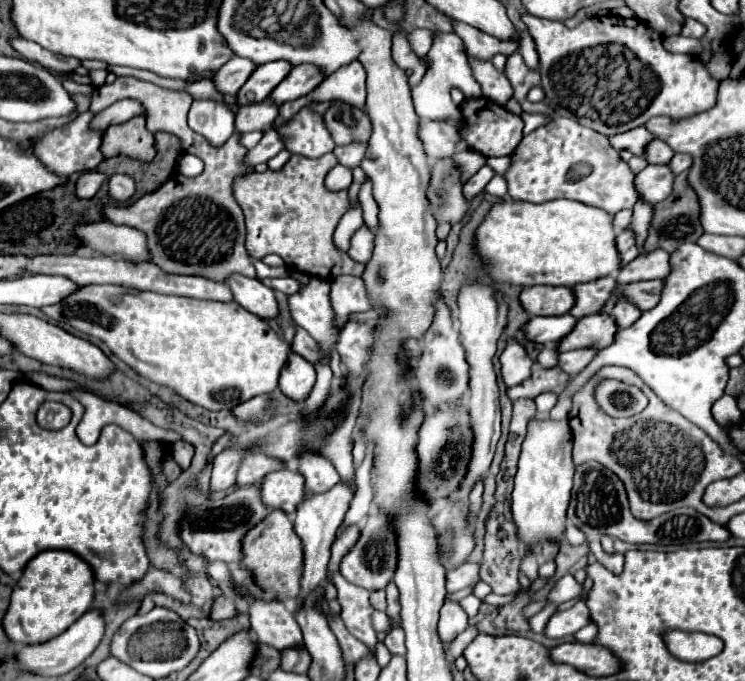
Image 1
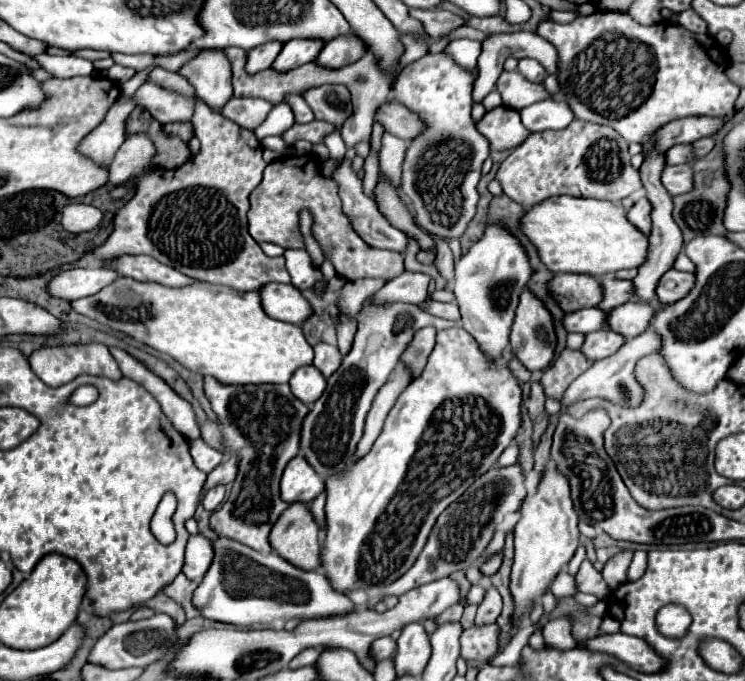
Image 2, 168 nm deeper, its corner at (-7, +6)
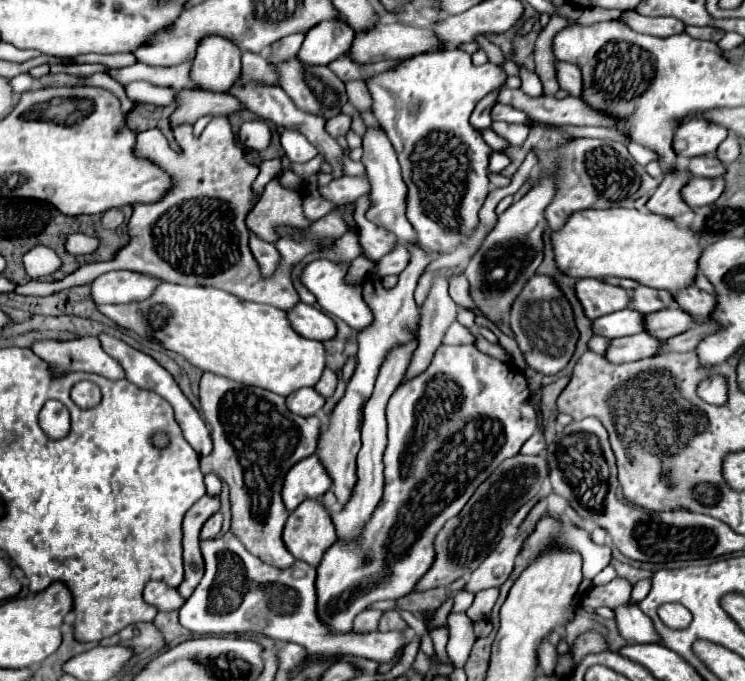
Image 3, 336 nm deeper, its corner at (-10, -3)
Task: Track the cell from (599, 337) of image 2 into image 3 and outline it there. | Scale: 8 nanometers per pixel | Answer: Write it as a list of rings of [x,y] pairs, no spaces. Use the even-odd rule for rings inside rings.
[[[648,332],[624,336],[624,338],[614,338],[608,352],[606,352],[606,358],[616,364],[634,362],[640,358],[648,358],[648,356],[658,354],[662,350],[662,344],[664,344],[662,340],[650,336]]]

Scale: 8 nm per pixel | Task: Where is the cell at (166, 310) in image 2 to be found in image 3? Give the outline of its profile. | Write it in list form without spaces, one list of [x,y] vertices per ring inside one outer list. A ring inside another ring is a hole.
[[[164,282],[144,302],[98,306],[98,310],[118,326],[142,338],[150,336],[162,342],[166,350],[182,354],[204,372],[216,372],[250,386],[266,388],[274,394],[288,396],[298,388],[314,388],[326,368],[324,344],[298,336],[284,310],[240,300],[224,290]]]

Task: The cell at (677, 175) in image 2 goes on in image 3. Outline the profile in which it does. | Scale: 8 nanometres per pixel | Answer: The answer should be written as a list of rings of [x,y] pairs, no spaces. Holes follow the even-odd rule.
[[[692,178],[688,186],[682,190],[682,196],[692,208],[708,206],[714,204],[718,196],[722,196],[724,186],[724,178]]]

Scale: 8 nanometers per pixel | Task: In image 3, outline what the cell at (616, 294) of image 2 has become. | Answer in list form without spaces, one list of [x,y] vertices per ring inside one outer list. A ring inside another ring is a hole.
[[[638,286],[636,290],[630,292],[630,296],[632,296],[632,308],[648,314],[676,306],[674,294],[670,290],[654,290],[648,286]]]

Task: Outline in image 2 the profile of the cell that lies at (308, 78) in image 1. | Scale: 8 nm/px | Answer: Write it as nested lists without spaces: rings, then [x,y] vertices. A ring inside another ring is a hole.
[[[351,33],[347,37],[337,37],[329,43],[323,45],[321,55],[315,59],[315,63],[319,67],[327,67],[327,69],[341,69],[347,67],[355,61],[359,61],[365,53],[363,43]]]

